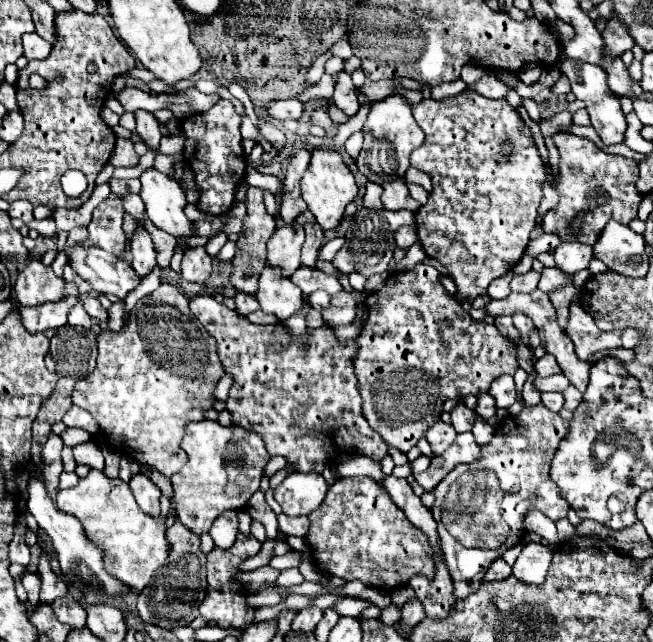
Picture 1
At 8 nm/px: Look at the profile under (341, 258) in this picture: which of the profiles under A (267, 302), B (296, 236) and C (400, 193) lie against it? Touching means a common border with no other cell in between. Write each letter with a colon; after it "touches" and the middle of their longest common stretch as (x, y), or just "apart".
A: apart
B: apart
C: touches (399, 209)

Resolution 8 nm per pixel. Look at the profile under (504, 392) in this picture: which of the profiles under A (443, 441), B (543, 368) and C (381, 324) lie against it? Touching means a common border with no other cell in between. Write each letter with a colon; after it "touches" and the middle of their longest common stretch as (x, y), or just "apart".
A: apart
B: apart
C: touches (497, 378)

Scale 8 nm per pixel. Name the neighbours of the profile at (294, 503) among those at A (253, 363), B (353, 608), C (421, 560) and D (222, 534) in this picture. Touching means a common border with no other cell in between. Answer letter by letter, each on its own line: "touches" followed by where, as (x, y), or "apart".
A: touches (308, 472)
B: apart
C: touches (321, 504)
D: apart

